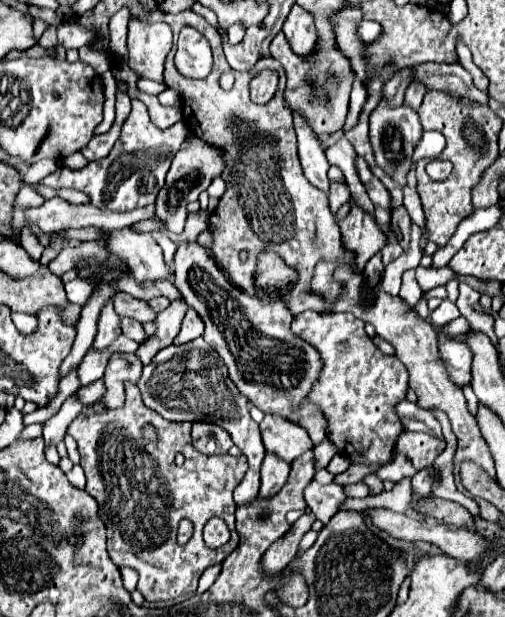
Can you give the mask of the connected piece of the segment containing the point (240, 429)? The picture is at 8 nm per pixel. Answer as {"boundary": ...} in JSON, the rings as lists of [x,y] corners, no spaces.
{"boundary":[[[196,338],[196,342],[188,342],[184,346],[162,348],[152,362],[142,368],[142,376],[136,386],[142,392],[144,404],[170,422],[216,422],[224,426],[240,452],[248,456],[248,472],[234,490],[234,502],[248,504],[256,498],[260,490],[260,464],[266,454],[260,438],[260,426],[250,418],[248,398],[238,392],[222,358],[204,342],[204,338]]]}

